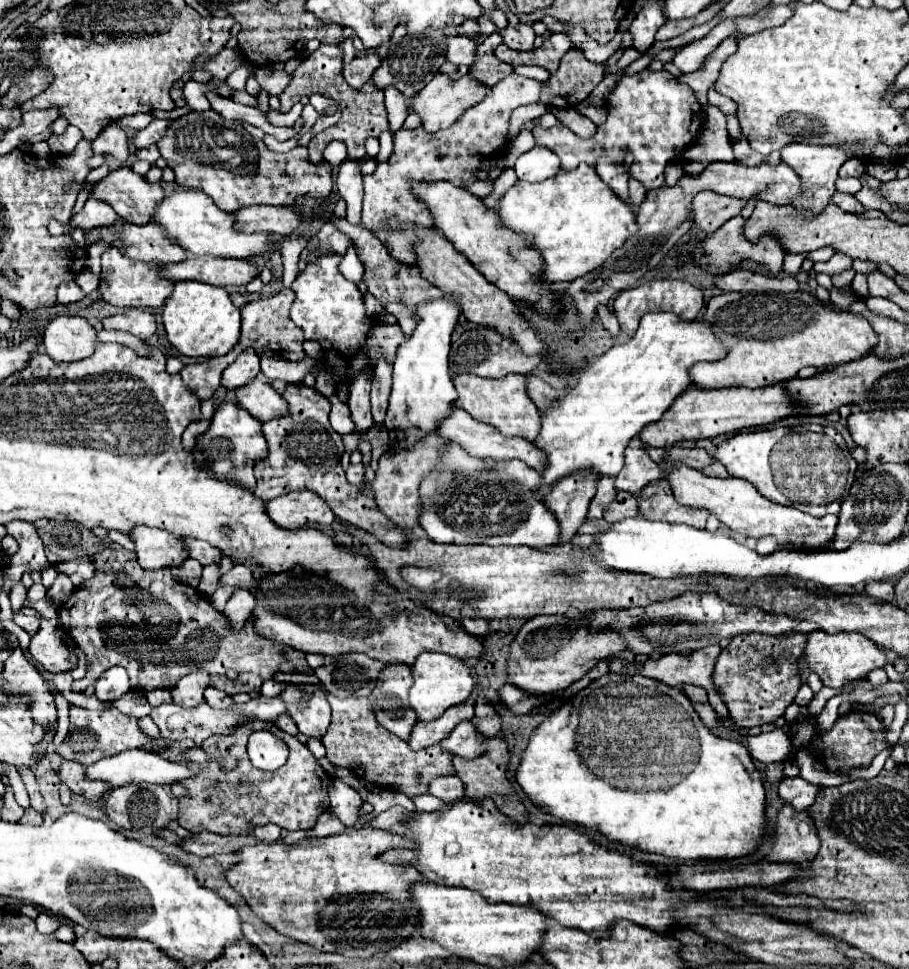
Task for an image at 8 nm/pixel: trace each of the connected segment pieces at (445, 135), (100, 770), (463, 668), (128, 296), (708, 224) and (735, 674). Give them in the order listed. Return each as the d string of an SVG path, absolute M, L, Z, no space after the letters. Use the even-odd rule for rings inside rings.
M511 73L491 87L491 93L487 93L487 99L467 109L467 113L463 113L463 117L459 117L459 121L455 121L451 127L441 129L437 133L425 133L421 127L413 131L399 129L395 133L393 155L385 163L377 163L375 173L363 177L363 183L365 183L363 223L369 223L369 231L373 233L375 229L379 231L379 225L383 221L389 223L391 231L379 233L379 239L397 261L407 263L407 265L413 265L415 261L413 235L407 231L401 231L403 223L433 227L427 207L409 193L411 179L419 179L419 181L439 181L441 179L457 187L463 187L465 183L475 181L473 171L479 167L479 163L487 155L507 147L505 133L507 133L511 111L519 105L537 103L543 87L545 87L543 81Z
M145 749L123 751L123 753L117 753L113 757L103 757L103 759L95 761L93 765L87 765L85 767L85 777L87 779L105 781L111 787L121 787L121 785L129 785L129 783L159 783L159 785L171 785L171 783L177 783L177 781L187 779L191 775L193 773L187 769L187 765L171 763L167 759L161 759L157 753L149 753Z
M433 651L421 653L411 665L411 673L413 673L413 685L409 689L409 703L419 721L431 721L441 717L441 713L445 713L449 707L467 701L475 687L469 667L461 659L445 653L433 653Z
M107 249L101 255L101 295L107 303L117 307L161 307L173 293L173 281L161 277L153 263L127 259L119 249Z
M699 191L693 197L691 205L693 225L697 225L705 235L711 235L727 219L735 217L743 209L745 201L727 195L717 195L715 191Z
M795 633L787 639L777 639L771 635L735 635L731 643L721 651L717 665L713 669L713 683L723 693L729 715L739 727L755 727L765 723L775 723L783 717L785 709L793 703L797 689L801 687L801 677L797 669L797 659L805 647L807 635ZM773 655L775 661L765 661Z

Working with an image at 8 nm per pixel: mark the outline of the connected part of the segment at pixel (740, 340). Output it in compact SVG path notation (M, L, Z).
M807 291L797 293L721 293L709 299L703 323L713 329L717 337L723 337L723 345L727 347L727 355L719 361L701 361L695 363L689 373L693 385L699 389L719 389L719 387L769 387L797 377L797 371L803 367L829 367L859 359L869 353L869 349L877 343L877 335L871 325L863 317L855 317L851 313L843 313L833 309L831 305L819 303Z

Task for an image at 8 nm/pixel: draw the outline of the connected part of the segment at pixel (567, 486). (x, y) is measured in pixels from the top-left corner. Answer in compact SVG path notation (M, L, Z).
M573 473L571 477L565 477L563 481L557 481L557 485L553 485L553 489L543 497L543 503L557 517L559 529L561 529L559 545L555 545L555 547L563 547L563 545L571 543L571 537L575 535L575 531L579 531L579 527L583 525L589 501L595 495L595 483L597 483L597 477L593 473Z

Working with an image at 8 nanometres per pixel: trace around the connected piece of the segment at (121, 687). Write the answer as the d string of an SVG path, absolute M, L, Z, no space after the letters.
M111 667L103 673L103 677L99 677L99 681L95 681L95 697L101 701L113 701L123 697L129 691L129 677L127 671L123 667Z

